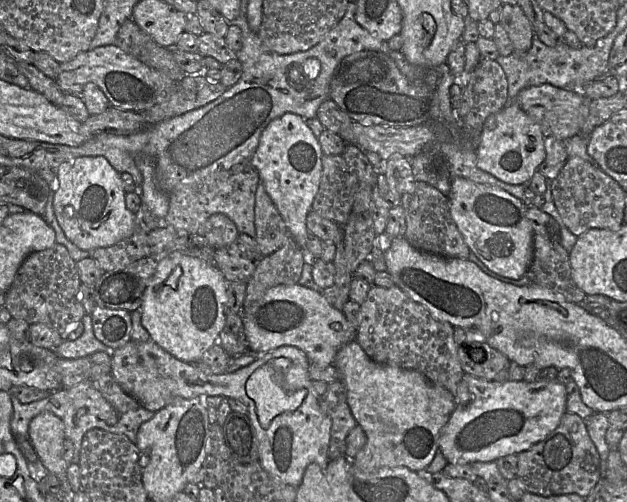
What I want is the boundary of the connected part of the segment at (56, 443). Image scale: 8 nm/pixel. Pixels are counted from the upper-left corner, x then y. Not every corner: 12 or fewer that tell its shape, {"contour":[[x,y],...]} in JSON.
{"contour":[[51,412],[29,424],[43,472],[66,477],[65,425]]}

